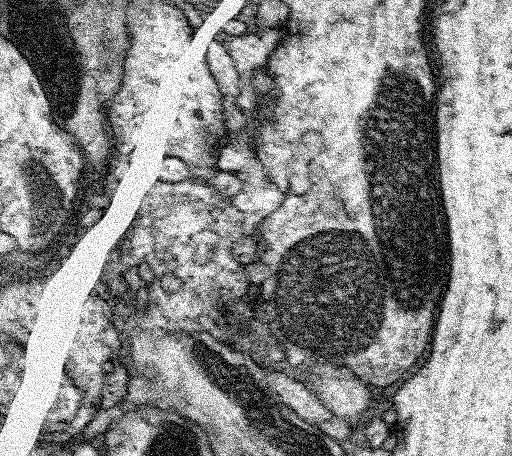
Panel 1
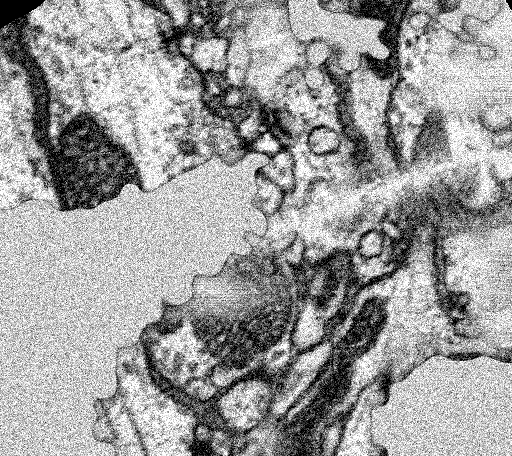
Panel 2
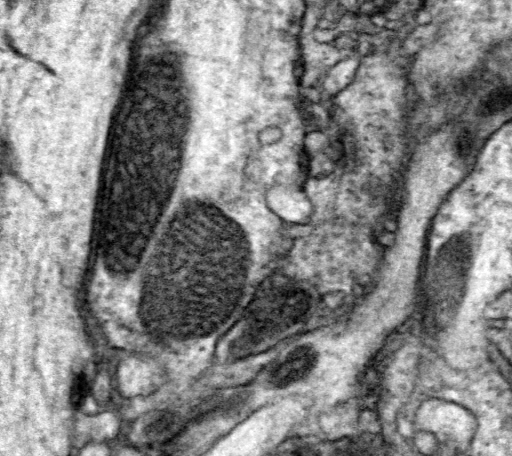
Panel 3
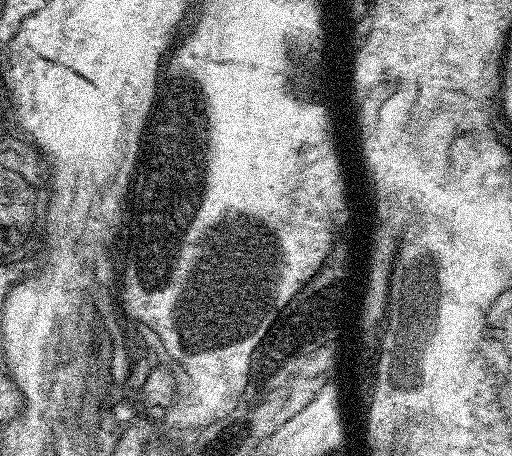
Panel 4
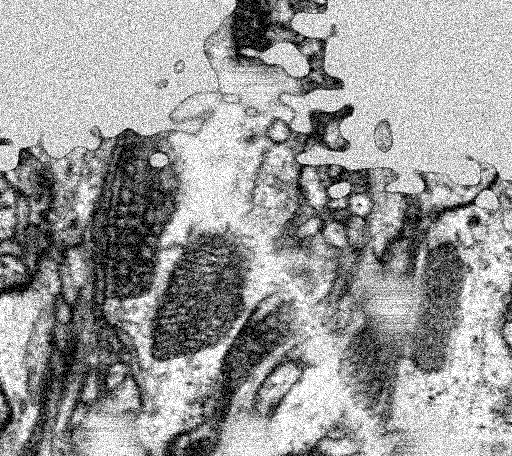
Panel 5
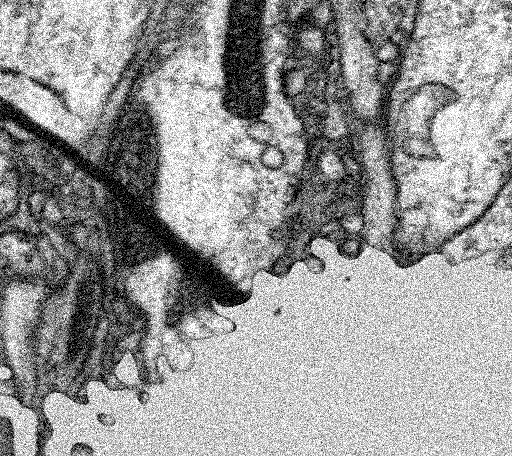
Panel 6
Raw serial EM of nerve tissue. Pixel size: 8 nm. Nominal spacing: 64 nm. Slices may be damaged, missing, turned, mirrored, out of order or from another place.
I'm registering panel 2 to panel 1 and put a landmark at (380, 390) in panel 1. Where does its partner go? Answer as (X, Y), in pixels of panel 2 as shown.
(207, 404)

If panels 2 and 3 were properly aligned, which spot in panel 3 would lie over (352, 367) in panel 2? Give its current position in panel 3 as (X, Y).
(253, 395)

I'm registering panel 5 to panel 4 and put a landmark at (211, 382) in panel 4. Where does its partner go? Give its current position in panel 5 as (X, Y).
(181, 387)

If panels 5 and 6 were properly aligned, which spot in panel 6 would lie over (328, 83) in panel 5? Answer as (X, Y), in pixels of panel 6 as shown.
(324, 105)

